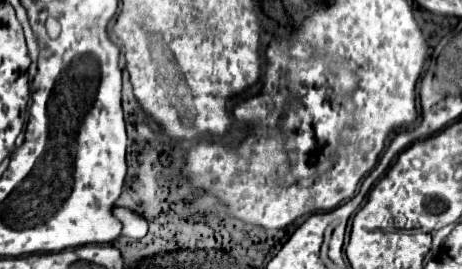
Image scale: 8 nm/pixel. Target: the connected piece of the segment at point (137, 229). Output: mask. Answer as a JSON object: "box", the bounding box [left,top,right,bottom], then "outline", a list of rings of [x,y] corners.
{"box":[115,207,147,239],"outline":[[[115,207],[115,217],[121,219],[125,237],[141,239],[147,235],[147,221],[141,215],[137,215],[135,211],[125,209],[125,207]]]}

